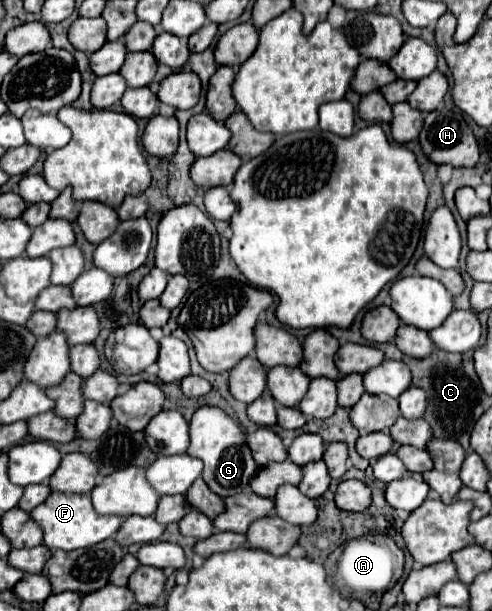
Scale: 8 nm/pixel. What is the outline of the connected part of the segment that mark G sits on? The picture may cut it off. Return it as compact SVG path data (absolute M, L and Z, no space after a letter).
M199 407L193 413L193 419L189 423L189 437L191 437L191 445L187 449L187 453L191 457L197 457L203 461L203 479L209 485L209 489L213 493L219 493L223 499L237 495L241 491L245 491L249 487L249 481L253 479L253 475L259 471L251 449L245 441L245 433L239 429L237 421L231 419L223 409L219 407Z

